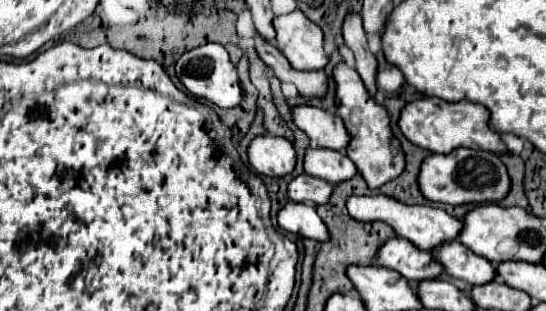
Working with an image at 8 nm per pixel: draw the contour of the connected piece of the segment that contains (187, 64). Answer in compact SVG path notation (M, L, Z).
M206 43L184 53L176 63L176 75L194 97L206 99L218 107L238 107L244 101L244 91L236 73L236 65L230 61L228 51L218 43Z

